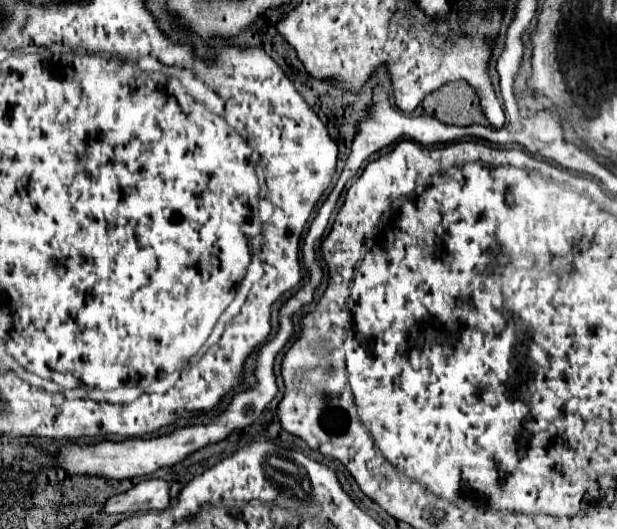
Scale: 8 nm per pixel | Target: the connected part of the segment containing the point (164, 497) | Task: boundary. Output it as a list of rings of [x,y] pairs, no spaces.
[[[145,479],[131,491],[115,495],[107,501],[107,513],[145,513],[151,509],[167,509],[171,501],[169,483],[163,479]]]

